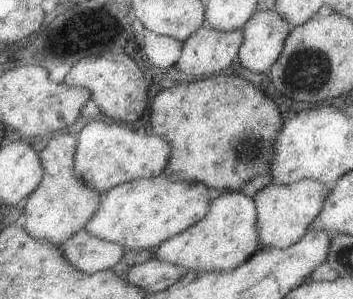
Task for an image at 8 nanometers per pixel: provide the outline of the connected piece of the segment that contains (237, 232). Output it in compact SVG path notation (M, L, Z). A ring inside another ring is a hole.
M218 193L210 214L186 232L173 236L155 250L161 261L195 271L233 271L263 247L258 230L258 204L244 193Z

